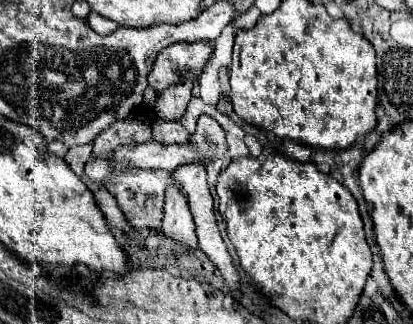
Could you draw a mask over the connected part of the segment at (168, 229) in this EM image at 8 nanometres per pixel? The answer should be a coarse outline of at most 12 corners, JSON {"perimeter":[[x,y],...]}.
{"perimeter":[[170,178],[162,230],[198,246],[188,200]]}

